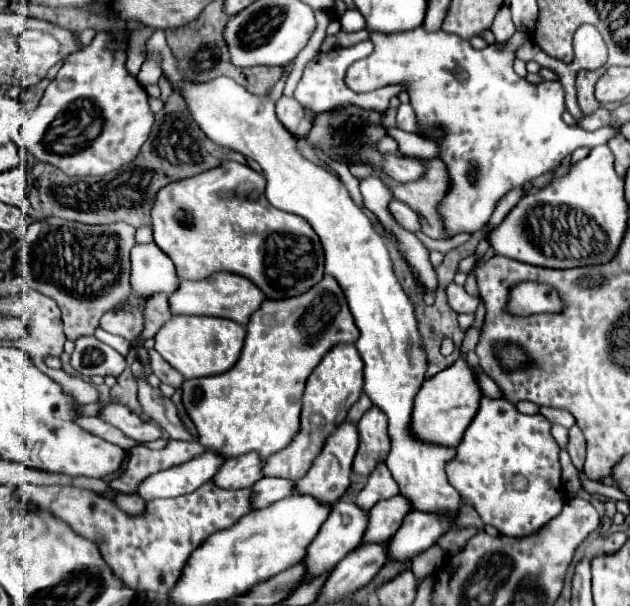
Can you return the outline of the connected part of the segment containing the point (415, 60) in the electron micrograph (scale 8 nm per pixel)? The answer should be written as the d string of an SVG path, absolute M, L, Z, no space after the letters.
M422 27L416 31L380 35L370 33L374 43L374 51L370 57L360 59L350 65L346 73L346 85L356 93L372 91L380 85L404 85L410 95L410 105L416 113L418 125L426 131L442 129L444 135L434 139L438 145L438 159L446 163L446 171L450 175L450 191L446 191L446 199L438 203L438 215L442 215L442 227L446 231L446 239L452 239L460 233L474 233L480 229L492 215L496 201L508 193L512 187L524 185L544 171L558 167L560 161L570 155L578 147L598 147L604 145L614 131L610 127L602 127L598 131L586 131L578 127L570 127L562 121L564 105L564 89L560 81L542 81L530 83L516 75L512 69L516 51L522 43L530 39L527 33L516 31L504 43L492 43L486 49L474 49L468 41L458 35L450 35L444 31L428 33Z

